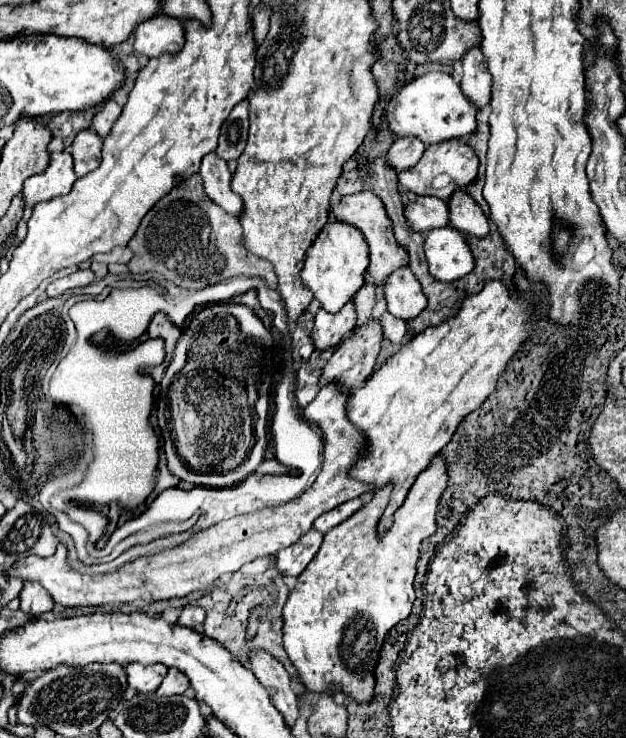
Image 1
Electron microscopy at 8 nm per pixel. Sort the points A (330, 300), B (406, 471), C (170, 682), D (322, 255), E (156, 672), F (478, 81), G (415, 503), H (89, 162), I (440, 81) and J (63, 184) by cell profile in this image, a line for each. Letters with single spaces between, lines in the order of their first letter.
A D
B
C
E
F
G
H
I
J

